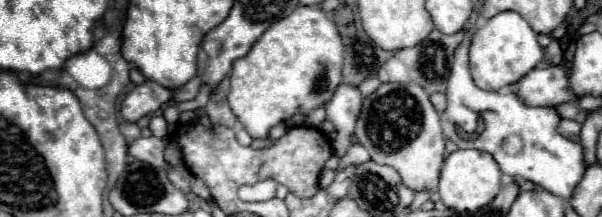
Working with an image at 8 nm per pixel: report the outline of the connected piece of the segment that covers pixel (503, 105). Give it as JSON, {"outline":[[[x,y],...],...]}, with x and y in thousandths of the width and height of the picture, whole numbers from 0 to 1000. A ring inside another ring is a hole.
{"outline":[[[779,171],[762,207],[756,244],[756,300],[743,373],[743,502],[733,530],[736,613],[769,687],[786,677],[816,705],[836,797],[885,834],[905,880],[945,917],[945,889],[952,889],[952,853],[958,853],[958,834],[965,834],[965,797],[972,797],[968,677],[925,613],[925,567],[932,539],[919,493],[875,493],[859,456],[852,401],[839,401],[832,419],[796,410],[782,364],[777,240]],[[759,465],[769,465],[776,502],[802,548],[789,613],[762,613],[756,594]]]}

